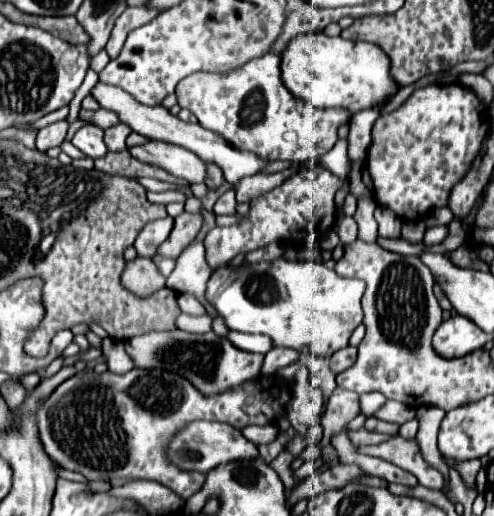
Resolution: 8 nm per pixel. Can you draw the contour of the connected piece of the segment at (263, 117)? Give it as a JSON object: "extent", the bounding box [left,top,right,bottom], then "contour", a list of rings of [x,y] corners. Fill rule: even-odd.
{"extent":[176,53,350,163],"contour":[[[268,53],[226,75],[204,71],[188,75],[176,87],[178,107],[194,113],[204,129],[218,133],[232,147],[250,151],[260,159],[292,163],[316,159],[334,147],[338,127],[350,121],[350,113],[342,107],[322,111],[294,97],[280,79],[278,63],[280,57]]]}

